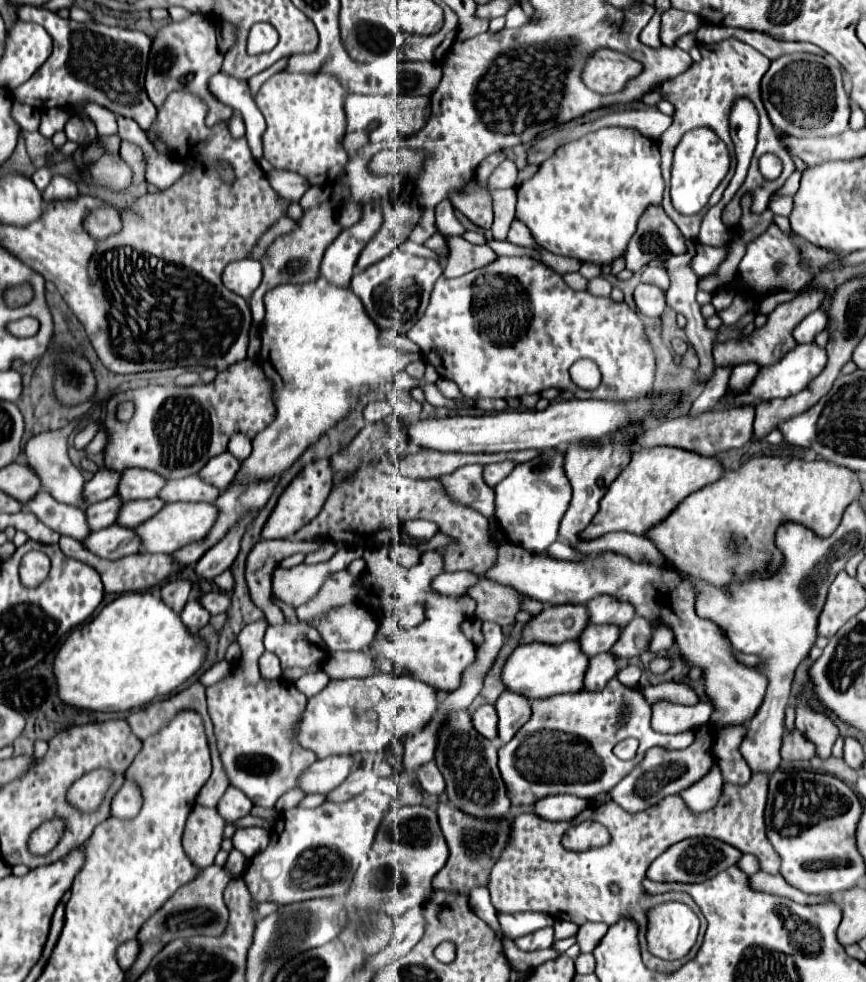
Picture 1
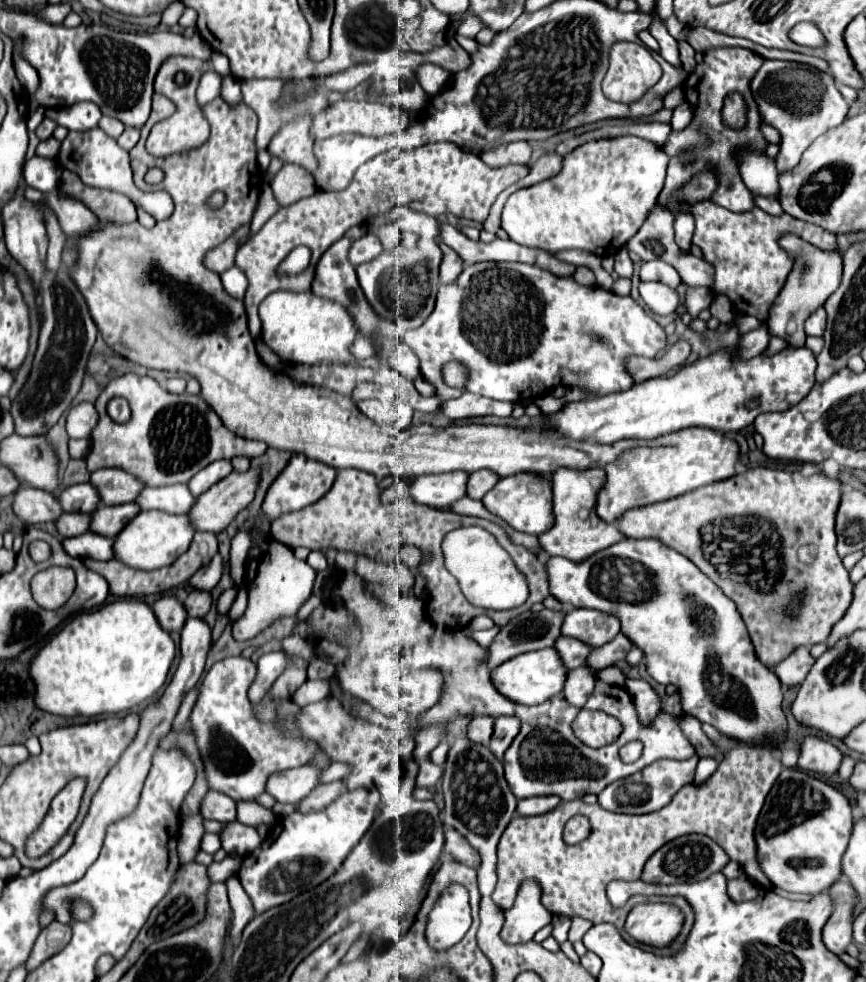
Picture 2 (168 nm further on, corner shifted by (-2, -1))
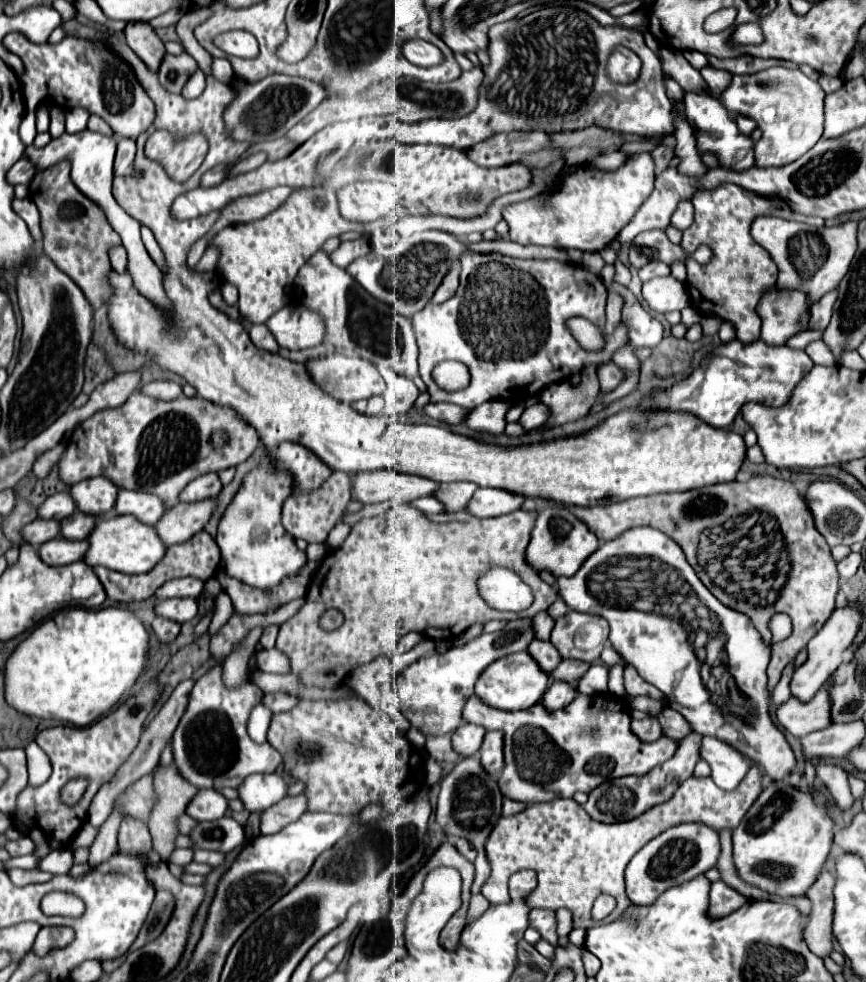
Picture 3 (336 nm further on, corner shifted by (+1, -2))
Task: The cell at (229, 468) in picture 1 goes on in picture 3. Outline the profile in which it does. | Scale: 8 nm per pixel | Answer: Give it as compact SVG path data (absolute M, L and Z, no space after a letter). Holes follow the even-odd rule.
M205 473L197 479L193 479L185 489L183 493L179 495L181 501L201 501L201 499L209 499L209 497L215 497L219 495L221 491L221 481L219 481L219 473Z

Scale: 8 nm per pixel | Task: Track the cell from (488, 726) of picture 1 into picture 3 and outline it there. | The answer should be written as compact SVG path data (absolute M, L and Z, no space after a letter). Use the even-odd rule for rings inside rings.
M465 723L457 727L457 731L453 733L455 751L461 755L475 755L483 743L485 733L487 731L481 725L473 725L473 723Z

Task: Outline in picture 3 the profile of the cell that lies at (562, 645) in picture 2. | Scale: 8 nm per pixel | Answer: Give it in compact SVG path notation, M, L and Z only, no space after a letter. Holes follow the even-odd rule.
M535 639L531 643L531 649L529 649L531 655L535 655L535 661L539 661L539 667L545 671L545 673L551 673L559 661L561 661L561 655L559 651L555 649L555 645L551 641L541 641L541 639Z

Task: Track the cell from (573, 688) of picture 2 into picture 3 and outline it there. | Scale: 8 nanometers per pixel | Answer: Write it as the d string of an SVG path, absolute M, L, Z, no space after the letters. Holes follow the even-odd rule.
M553 681L551 687L547 687L547 693L543 695L543 705L547 709L563 709L567 707L577 695L577 687L567 681Z

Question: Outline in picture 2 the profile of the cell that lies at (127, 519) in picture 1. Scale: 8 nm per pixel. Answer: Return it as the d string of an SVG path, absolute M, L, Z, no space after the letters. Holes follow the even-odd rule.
M130 502L130 504L120 504L120 506L104 506L98 508L98 512L92 512L90 520L90 532L94 530L96 534L102 534L106 538L114 538L124 524L128 524L140 508Z

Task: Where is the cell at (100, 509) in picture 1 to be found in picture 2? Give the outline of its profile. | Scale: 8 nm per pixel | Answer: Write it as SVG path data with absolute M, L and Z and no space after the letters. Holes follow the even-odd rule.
M62 514L60 520L56 522L56 530L64 538L80 536L88 532L88 526L90 526L90 514Z

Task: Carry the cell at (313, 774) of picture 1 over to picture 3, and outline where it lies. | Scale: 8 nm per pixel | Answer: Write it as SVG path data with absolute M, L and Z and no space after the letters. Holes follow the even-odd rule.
M251 775L239 787L239 799L247 811L265 811L287 797L287 781L277 775Z

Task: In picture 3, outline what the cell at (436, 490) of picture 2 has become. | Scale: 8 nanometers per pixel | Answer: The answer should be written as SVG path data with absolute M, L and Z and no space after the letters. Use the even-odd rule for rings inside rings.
M381 469L375 473L357 473L353 485L353 499L361 503L411 503L419 497L435 495L439 483L419 475L407 475L393 469Z

